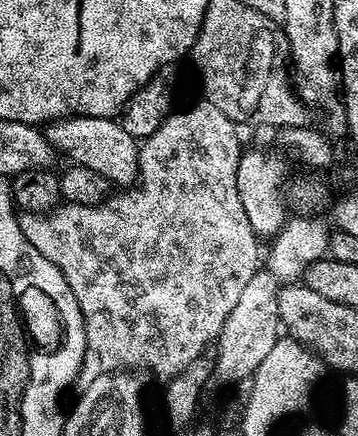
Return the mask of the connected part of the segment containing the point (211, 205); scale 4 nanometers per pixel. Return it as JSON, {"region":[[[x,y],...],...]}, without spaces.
{"region":[[[199,100],[193,106],[185,110],[177,109],[161,122],[158,132],[154,132],[149,138],[143,139],[140,149],[140,172],[138,181],[121,189],[118,193],[105,197],[96,206],[80,204],[78,202],[64,202],[55,209],[45,213],[24,212],[19,215],[22,232],[46,260],[50,260],[66,276],[70,288],[74,292],[80,304],[80,311],[84,316],[84,331],[88,340],[87,348],[84,350],[84,363],[80,366],[78,379],[81,387],[88,387],[103,374],[113,374],[116,371],[141,372],[149,370],[157,374],[163,380],[171,380],[178,377],[183,370],[190,368],[199,358],[205,357],[208,345],[215,343],[220,337],[222,328],[238,305],[242,297],[242,291],[246,284],[262,266],[261,239],[250,228],[250,220],[246,220],[246,208],[242,208],[242,196],[238,194],[238,166],[242,153],[240,146],[240,134],[237,123],[230,120],[214,104],[207,100]]]}

